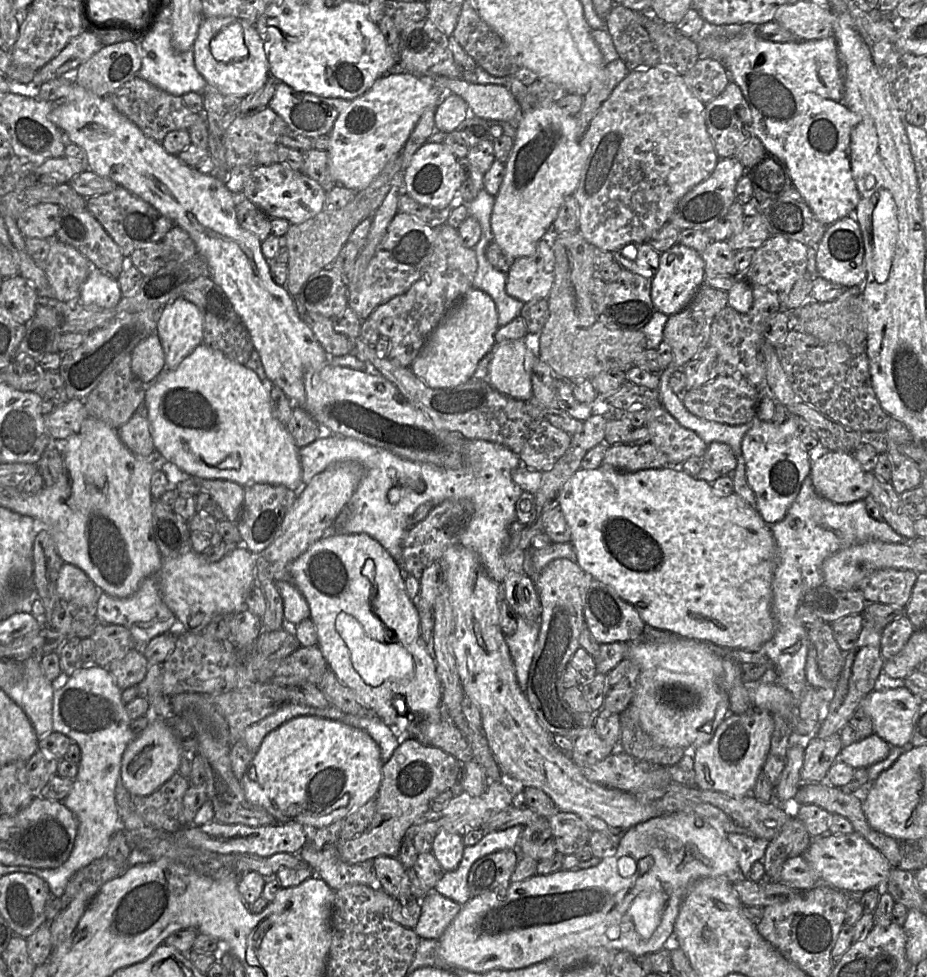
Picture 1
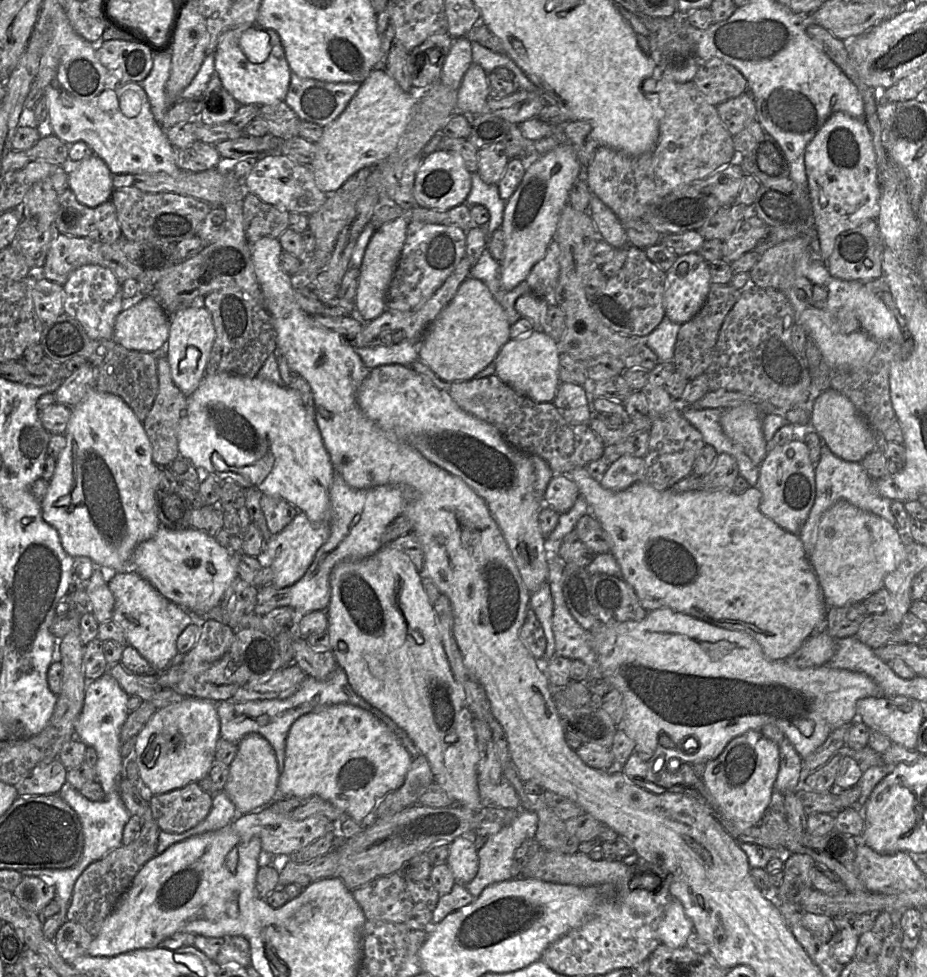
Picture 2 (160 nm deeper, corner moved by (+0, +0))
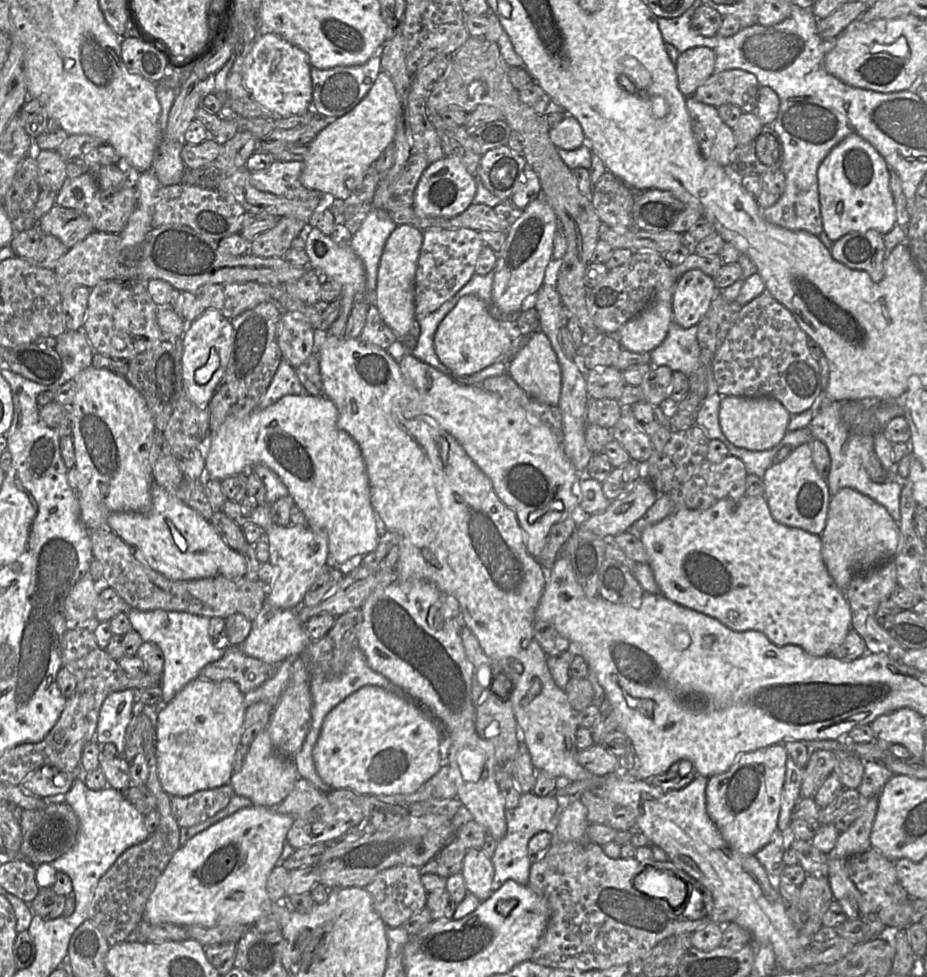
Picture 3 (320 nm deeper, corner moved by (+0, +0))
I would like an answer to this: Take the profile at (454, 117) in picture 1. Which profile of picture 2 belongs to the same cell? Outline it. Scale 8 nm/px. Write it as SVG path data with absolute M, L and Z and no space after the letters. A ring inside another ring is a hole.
M472 64L457 89L457 111L468 117L476 116L488 99L488 73L481 66Z

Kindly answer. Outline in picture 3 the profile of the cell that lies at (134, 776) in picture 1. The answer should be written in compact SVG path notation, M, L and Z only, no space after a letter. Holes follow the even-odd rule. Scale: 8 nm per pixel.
M197 677L184 686L176 696L156 713L155 749L157 775L166 793L172 796L189 796L229 784L234 774L232 767L243 733L246 705L245 694L232 681L219 682Z

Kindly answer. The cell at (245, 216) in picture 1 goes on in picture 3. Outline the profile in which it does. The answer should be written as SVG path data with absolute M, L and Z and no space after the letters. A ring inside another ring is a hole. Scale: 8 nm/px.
M280 217L276 226L268 231L265 231L251 240L251 254L260 257L284 257L285 254L292 248L292 242L297 238L306 223L294 217Z

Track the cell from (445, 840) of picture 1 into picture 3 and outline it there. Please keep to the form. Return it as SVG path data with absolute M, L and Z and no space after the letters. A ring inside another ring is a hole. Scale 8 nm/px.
M481 849L466 851L461 874L467 890L481 901L487 900L493 894L494 873L491 858L487 857Z

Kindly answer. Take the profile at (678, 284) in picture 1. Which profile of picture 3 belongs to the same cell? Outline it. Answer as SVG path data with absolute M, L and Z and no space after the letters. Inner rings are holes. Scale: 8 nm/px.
M698 269L685 272L674 285L673 320L683 328L697 325L717 292L711 276Z

